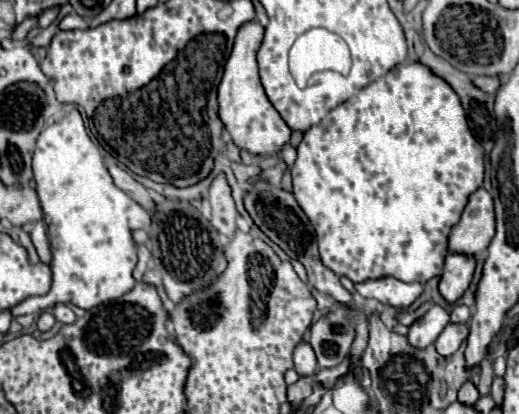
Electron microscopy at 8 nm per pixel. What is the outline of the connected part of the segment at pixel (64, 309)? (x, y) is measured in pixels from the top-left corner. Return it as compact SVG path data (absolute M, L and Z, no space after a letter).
M58 304L58 306L54 306L54 318L58 320L58 322L62 322L62 324L72 324L74 320L76 320L76 314L66 306L66 304Z

